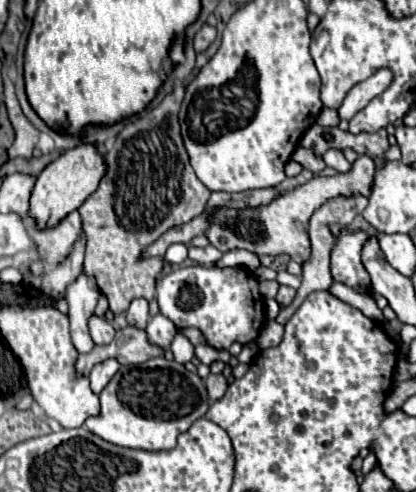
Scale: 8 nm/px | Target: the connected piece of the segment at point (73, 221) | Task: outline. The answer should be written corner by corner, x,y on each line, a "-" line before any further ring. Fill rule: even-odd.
78,210
70,212
58,226
54,228
38,228
34,224
34,218
28,214
26,216
26,226
30,238
36,242
40,256
48,264
60,264
72,250
74,242
80,238
82,230
82,220

